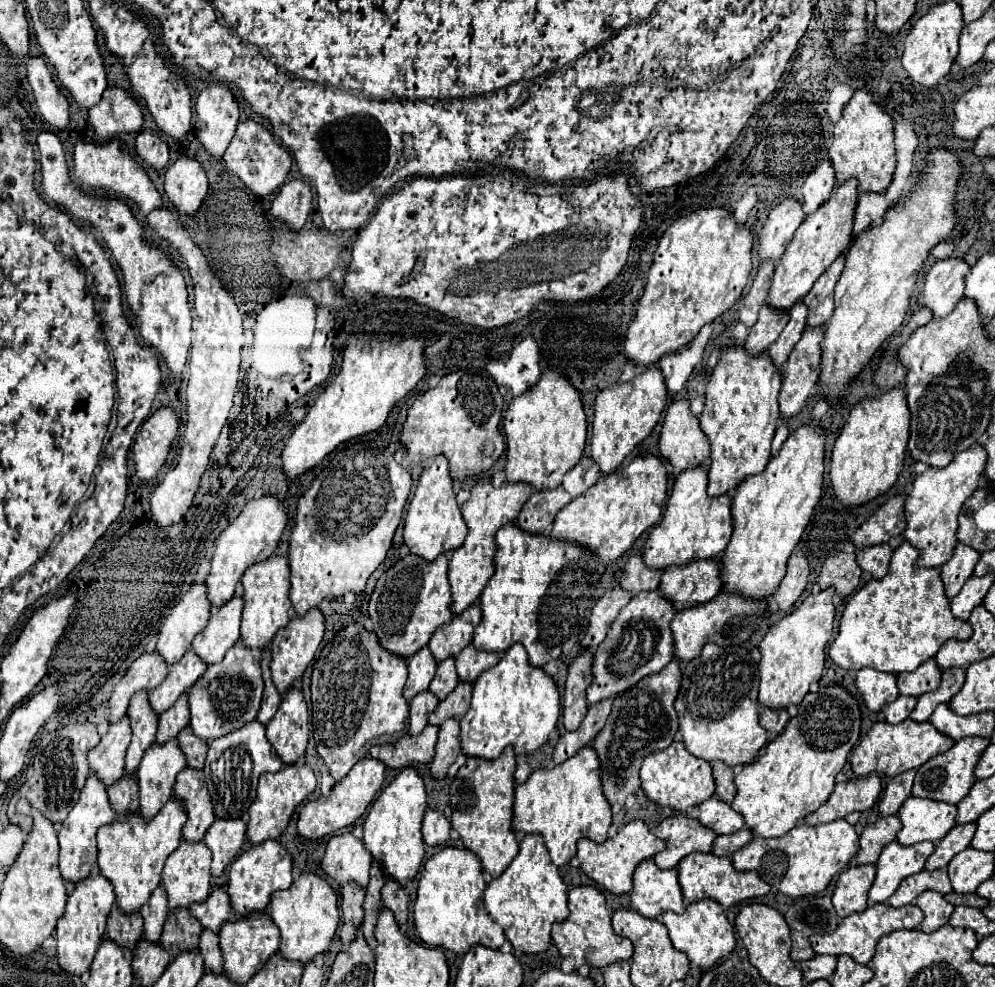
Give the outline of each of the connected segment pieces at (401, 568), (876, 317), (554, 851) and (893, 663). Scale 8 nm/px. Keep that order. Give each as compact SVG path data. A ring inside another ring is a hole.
M404 555L390 569L386 569L370 597L368 613L374 623L384 649L410 657L424 645L428 645L434 631L452 619L452 591L448 581L448 557L440 555L434 561L426 561L420 555Z
M948 147L930 149L926 165L918 175L914 189L902 199L900 209L890 207L880 225L868 227L846 259L846 267L834 291L834 315L824 329L822 375L824 393L838 399L842 387L856 377L878 347L904 321L912 293L918 287L918 271L924 267L930 251L948 239L958 225L956 195L964 175L964 165L956 151Z
M592 743L584 745L564 763L552 769L536 769L528 781L516 787L514 799L514 821L516 833L540 833L552 855L552 861L562 867L576 855L576 843L588 837L602 843L608 837L612 823L612 807L602 791L600 759Z
M902 541L902 545L894 549L888 573L882 579L870 579L848 599L840 619L840 633L830 645L830 657L838 667L844 667L844 669L872 667L872 669L888 671L888 673L914 671L928 657L934 657L948 639L972 637L972 625L964 619L954 617L950 611L950 601L946 597L944 583L940 579L940 569L918 567L916 565L918 557L920 557L920 551L908 541Z

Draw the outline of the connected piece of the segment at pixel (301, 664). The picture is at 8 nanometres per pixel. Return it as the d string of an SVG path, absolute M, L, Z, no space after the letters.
M318 607L308 609L306 615L294 615L286 627L282 627L276 637L272 639L272 681L278 687L278 691L284 695L286 689L290 689L294 685L294 681L298 677L302 677L304 669L308 667L308 663L314 659L318 645L322 641L324 635L324 615Z

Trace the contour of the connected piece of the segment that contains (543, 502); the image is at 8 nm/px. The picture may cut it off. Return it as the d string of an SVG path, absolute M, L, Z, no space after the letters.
M560 485L556 489L542 489L540 493L530 495L530 499L524 503L516 523L530 531L530 533L548 533L556 513L570 503L570 495L566 493L566 489Z

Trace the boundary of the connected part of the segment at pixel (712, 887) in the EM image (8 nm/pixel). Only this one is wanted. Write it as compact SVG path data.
M690 853L678 863L678 877L680 877L680 887L682 893L688 901L700 901L700 899L716 899L722 903L724 909L728 909L734 903L762 897L770 891L770 885L756 875L756 871L736 871L732 861L728 857L718 857L714 853Z

